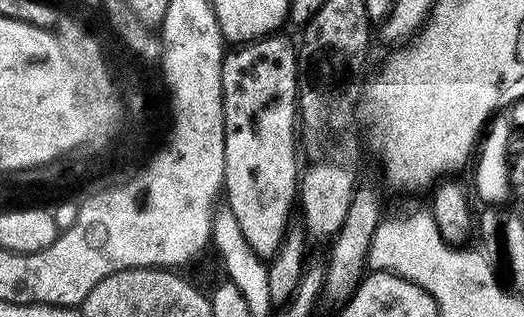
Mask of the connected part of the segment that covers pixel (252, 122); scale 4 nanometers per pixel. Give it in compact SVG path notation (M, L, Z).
M272 34L263 36L260 40L250 40L247 44L232 47L223 57L223 73L221 74L221 86L223 87L223 129L225 130L225 174L221 185L225 193L226 207L233 210L237 218L237 226L241 226L241 234L245 234L245 240L249 246L264 258L271 258L282 244L283 236L287 232L288 225L292 223L291 207L297 204L297 185L301 179L301 163L295 157L295 136L297 140L297 129L301 124L299 115L299 57L296 45L290 44L283 34Z

